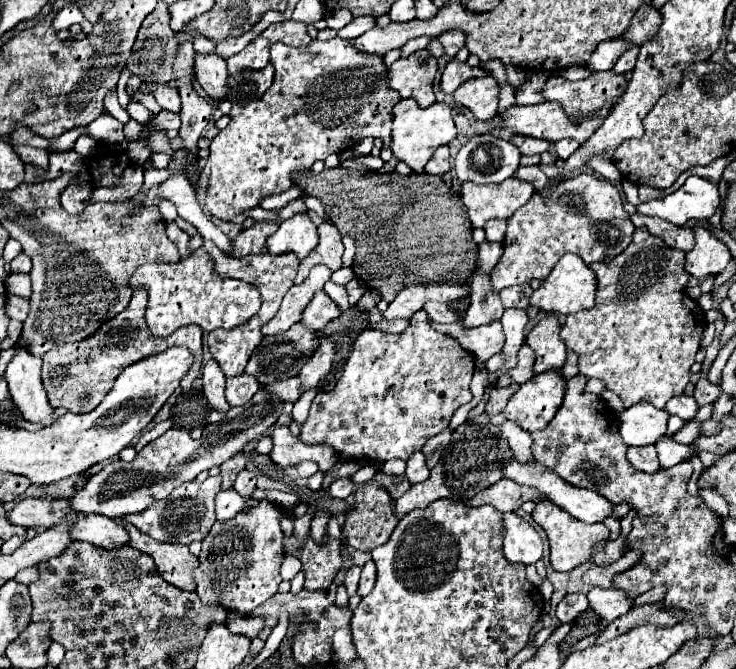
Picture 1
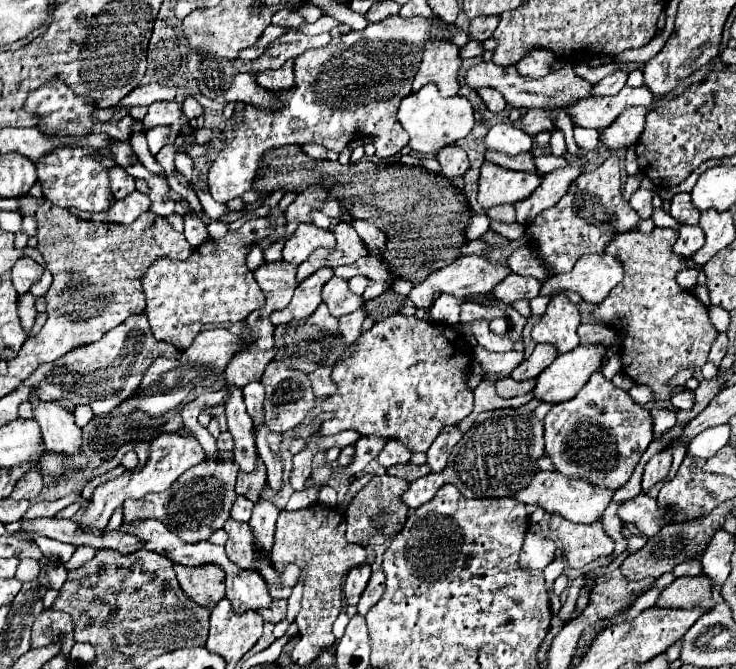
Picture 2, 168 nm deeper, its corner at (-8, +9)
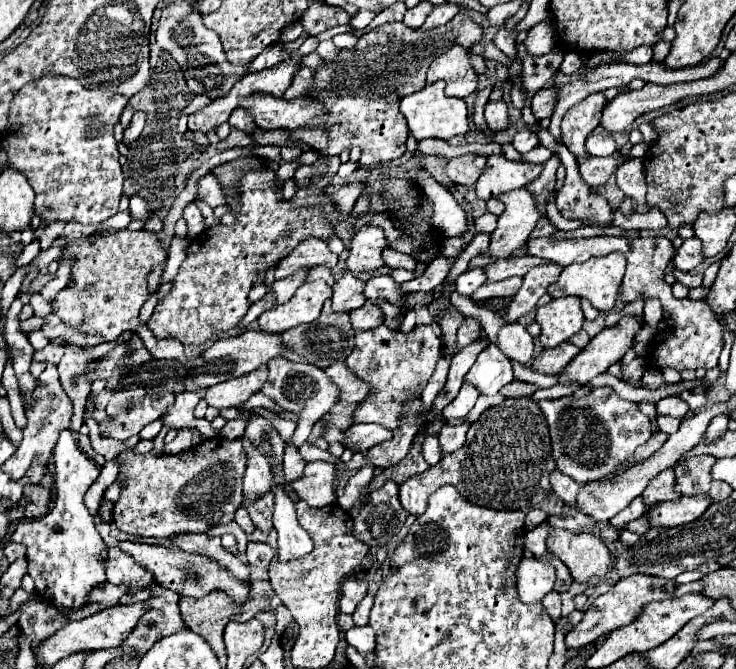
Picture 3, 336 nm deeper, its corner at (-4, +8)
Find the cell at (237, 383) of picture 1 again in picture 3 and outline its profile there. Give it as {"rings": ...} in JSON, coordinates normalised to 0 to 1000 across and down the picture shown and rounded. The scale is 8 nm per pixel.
{"rings":[[[371,720],[371,738],[374,738],[371,783],[379,798],[376,834],[393,840],[417,831],[425,822],[425,807],[420,807],[420,798],[406,786],[398,747],[374,720]]]}

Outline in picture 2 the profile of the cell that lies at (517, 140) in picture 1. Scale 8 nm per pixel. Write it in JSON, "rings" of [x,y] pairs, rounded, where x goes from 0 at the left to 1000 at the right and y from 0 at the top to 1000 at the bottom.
{"rings":[[[719,163],[711,175],[708,175],[708,193],[719,202],[730,202],[735,196],[751,196],[751,184],[746,181],[743,169],[738,163]]]}

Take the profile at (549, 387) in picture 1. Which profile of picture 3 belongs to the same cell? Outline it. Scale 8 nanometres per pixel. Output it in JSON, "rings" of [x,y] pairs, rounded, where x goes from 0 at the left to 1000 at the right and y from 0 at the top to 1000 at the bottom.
{"rings":[[[849,472],[836,487],[819,490],[789,526],[787,532],[760,556],[762,571],[787,571],[795,574],[811,559],[822,556],[830,544],[844,541],[849,526],[860,517],[863,502],[874,487],[874,475]]]}

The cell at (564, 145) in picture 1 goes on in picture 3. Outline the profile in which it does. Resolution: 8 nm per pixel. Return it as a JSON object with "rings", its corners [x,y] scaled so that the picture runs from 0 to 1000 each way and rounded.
{"rings":[[[803,200],[795,218],[803,233],[830,233],[833,227],[838,227],[838,215],[830,200]]]}

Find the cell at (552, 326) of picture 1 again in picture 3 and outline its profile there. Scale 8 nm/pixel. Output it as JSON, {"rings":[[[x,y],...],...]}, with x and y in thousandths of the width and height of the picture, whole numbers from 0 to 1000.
{"rings":[[[784,442],[754,445],[746,454],[730,460],[727,478],[735,487],[735,517],[751,520],[789,493],[795,478],[789,466],[789,448]]]}

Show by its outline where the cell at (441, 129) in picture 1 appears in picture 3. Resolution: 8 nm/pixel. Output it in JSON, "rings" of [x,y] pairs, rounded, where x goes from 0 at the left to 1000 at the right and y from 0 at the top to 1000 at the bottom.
{"rings":[[[591,123],[591,126],[580,126],[575,135],[550,143],[545,149],[545,170],[550,173],[558,200],[564,203],[564,209],[575,209],[575,206],[599,206],[599,209],[610,209],[621,200],[632,200],[637,194],[637,173],[635,173],[635,155],[626,146],[610,146],[605,143],[605,123]]]}

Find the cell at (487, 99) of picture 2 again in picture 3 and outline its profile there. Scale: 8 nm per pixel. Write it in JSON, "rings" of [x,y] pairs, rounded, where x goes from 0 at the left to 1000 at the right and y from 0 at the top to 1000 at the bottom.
{"rings":[[[683,149],[675,152],[662,152],[659,158],[659,176],[662,185],[670,197],[681,197],[692,191],[692,167],[689,167],[689,155]]]}

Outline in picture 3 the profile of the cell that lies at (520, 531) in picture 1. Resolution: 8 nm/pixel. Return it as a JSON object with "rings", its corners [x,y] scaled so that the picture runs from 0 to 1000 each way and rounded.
{"rings":[[[711,834],[702,849],[702,882],[705,894],[713,903],[735,900],[754,876],[754,852],[751,846],[730,837]]]}

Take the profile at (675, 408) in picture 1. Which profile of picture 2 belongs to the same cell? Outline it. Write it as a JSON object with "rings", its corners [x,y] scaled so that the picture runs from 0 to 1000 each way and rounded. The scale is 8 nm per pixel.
{"rings":[[[925,584],[912,593],[912,602],[917,611],[939,611],[944,605],[944,587],[942,584]]]}

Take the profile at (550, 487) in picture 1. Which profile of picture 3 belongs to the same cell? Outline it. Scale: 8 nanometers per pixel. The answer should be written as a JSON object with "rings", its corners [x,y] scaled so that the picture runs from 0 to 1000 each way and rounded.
{"rings":[[[958,738],[928,741],[920,750],[893,753],[887,759],[882,759],[879,768],[887,780],[887,789],[928,786],[928,783],[936,783],[936,780],[947,777],[963,759],[963,753],[966,753],[966,747]]]}

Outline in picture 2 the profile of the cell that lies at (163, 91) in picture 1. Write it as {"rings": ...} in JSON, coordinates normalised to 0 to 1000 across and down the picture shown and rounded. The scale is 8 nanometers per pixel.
{"rings":[[[251,145],[249,169],[254,172],[254,178],[265,178],[265,175],[270,175],[276,169],[276,160],[270,157],[270,151],[265,145]]]}

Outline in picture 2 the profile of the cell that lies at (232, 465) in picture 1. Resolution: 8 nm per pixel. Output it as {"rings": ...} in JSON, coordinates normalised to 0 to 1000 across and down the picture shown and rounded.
{"rings":[[[349,683],[349,704],[341,704],[341,707],[333,707],[333,704],[325,704],[322,710],[322,722],[319,722],[319,734],[325,740],[333,740],[336,746],[341,749],[349,749],[352,740],[355,740],[355,731],[363,719],[363,710],[360,710],[360,695],[355,692],[355,686]]]}

